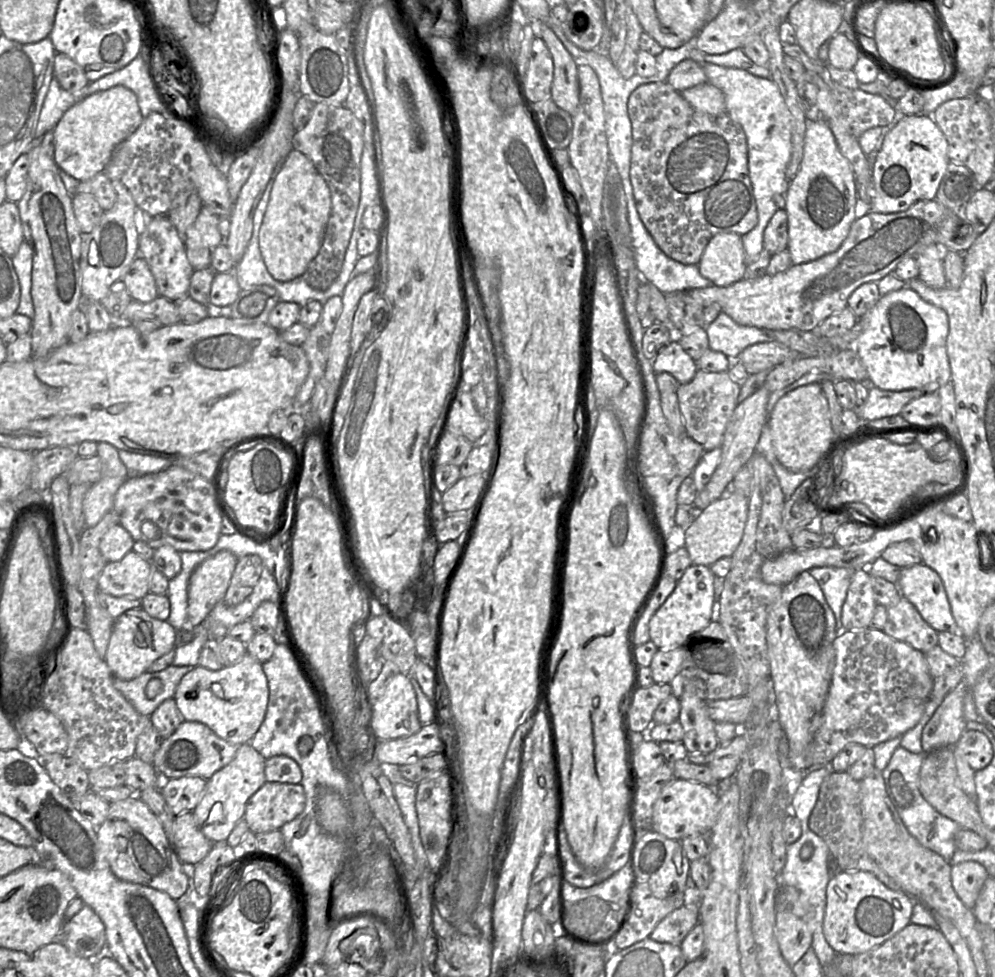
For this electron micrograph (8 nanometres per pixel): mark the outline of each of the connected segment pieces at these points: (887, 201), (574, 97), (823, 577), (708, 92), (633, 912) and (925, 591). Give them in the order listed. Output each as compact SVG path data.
M899 115L884 134L873 162L873 188L869 210L897 213L921 200L933 200L945 175L950 159L948 142L932 115Z
M530 20L528 23L535 37L544 41L554 63L551 98L560 109L574 115L580 99L578 66L546 23L539 20Z
M815 567L810 570L811 575L819 584L829 607L834 613L837 637L847 631L842 624L842 607L851 577L855 571L843 567Z
M710 83L696 85L681 92L681 96L696 110L709 114L726 113L724 93Z
M636 880L632 888L630 911L614 939L615 948L623 950L646 939L660 921L683 905L683 892L659 899L652 894L648 883Z
M923 563L902 568L897 586L935 631L961 635L942 580L934 570Z

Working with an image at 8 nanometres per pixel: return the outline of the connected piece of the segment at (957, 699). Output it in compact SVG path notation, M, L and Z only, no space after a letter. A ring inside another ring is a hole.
M964 678L942 701L922 731L923 754L951 748L966 730L963 715L966 685Z

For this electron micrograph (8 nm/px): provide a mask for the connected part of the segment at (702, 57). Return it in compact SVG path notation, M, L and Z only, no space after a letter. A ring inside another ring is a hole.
M696 48L690 53L690 59L697 63L709 63L727 68L743 69L752 75L761 78L771 77L768 67L762 67L755 64L745 55L742 48L737 48L724 54L715 55L703 53Z

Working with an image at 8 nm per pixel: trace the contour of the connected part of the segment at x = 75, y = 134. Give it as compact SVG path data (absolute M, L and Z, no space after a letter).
M117 85L93 93L69 108L55 125L54 161L57 166L79 182L103 172L115 148L142 123L136 95Z

